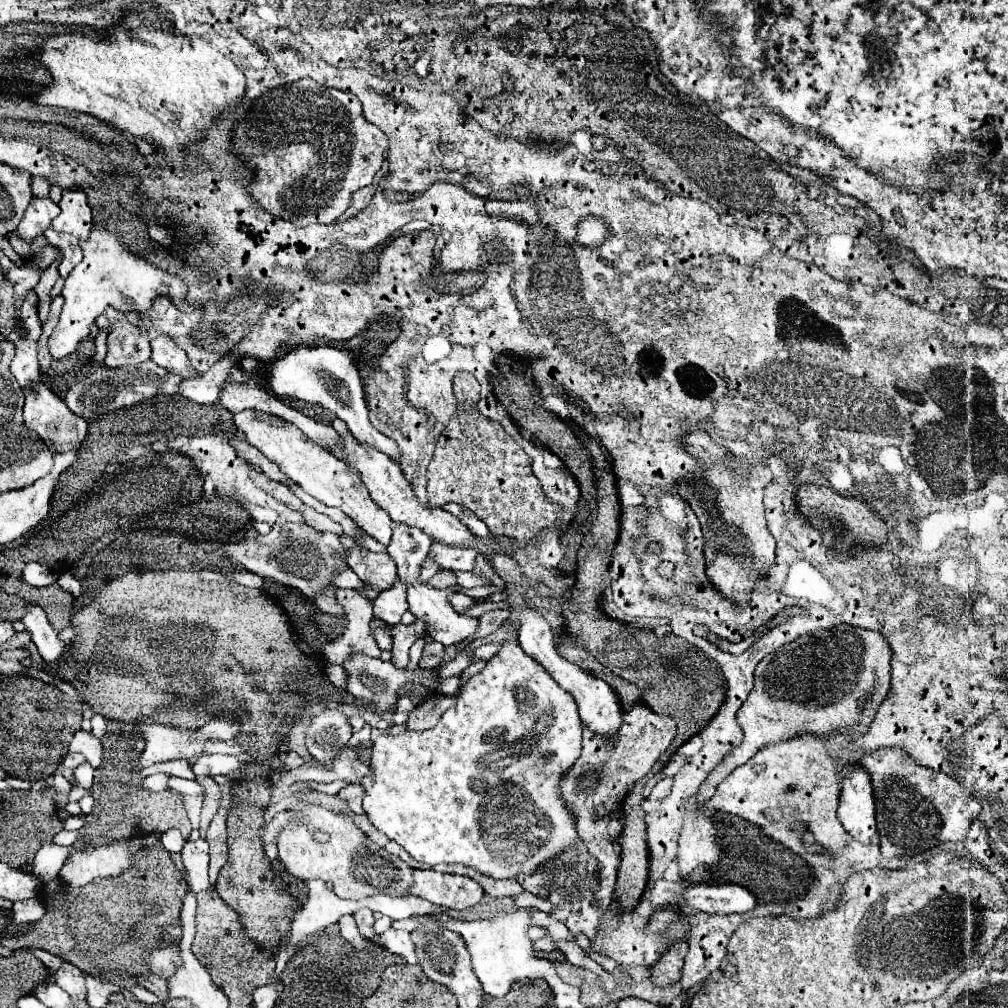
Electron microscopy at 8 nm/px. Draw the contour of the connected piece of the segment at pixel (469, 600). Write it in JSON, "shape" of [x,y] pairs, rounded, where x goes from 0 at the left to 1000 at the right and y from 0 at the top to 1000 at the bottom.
{"shape":[[[449,588],[447,590],[447,600],[449,600],[451,606],[455,606],[457,610],[461,610],[463,604],[467,604],[471,600],[471,594],[469,592],[463,592],[459,588]]]}

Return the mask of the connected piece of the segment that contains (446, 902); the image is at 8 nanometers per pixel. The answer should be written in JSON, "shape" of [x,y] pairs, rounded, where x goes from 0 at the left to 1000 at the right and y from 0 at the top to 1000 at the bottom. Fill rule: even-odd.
{"shape":[[[410,864],[408,888],[420,890],[432,898],[445,902],[465,902],[479,890],[479,882],[473,874],[457,868],[443,868],[434,864]]]}

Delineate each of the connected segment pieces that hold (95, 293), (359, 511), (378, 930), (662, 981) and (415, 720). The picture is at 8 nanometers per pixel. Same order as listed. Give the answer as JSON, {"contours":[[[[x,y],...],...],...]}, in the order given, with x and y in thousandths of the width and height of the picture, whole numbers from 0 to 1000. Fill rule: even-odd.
{"contours":[[[[92,225],[88,231],[88,237],[78,239],[82,247],[82,259],[68,271],[64,285],[61,289],[64,303],[59,313],[59,320],[55,328],[49,334],[49,350],[51,356],[63,356],[70,350],[74,350],[76,342],[90,330],[90,322],[96,318],[100,311],[104,311],[106,305],[114,305],[120,311],[138,309],[144,311],[150,307],[152,299],[156,295],[168,295],[176,307],[189,311],[195,307],[195,303],[186,301],[186,279],[180,275],[168,273],[164,267],[152,265],[142,255],[130,251],[124,243],[118,241],[118,237],[108,231],[102,225]]],[[[239,408],[233,412],[233,424],[237,430],[241,430],[245,434],[245,439],[249,439],[251,443],[255,443],[267,457],[275,459],[277,465],[295,481],[299,481],[301,487],[305,487],[309,493],[316,495],[318,499],[326,501],[326,503],[336,503],[342,511],[346,511],[364,531],[372,533],[378,541],[386,541],[388,537],[388,513],[386,509],[382,509],[366,491],[366,487],[362,485],[358,471],[350,469],[344,465],[344,461],[340,457],[336,457],[334,453],[330,453],[328,449],[322,449],[316,441],[309,439],[307,436],[303,436],[303,432],[283,420],[277,424],[267,422],[261,416],[259,408]]],[[[370,905],[370,910],[372,912],[370,921],[371,925],[373,928],[375,928],[377,936],[380,938],[380,935],[378,933],[377,928],[379,928],[384,922],[389,922],[388,917],[389,917],[389,912],[387,910],[384,910],[376,905]],[[382,912],[388,913],[388,915],[383,915]]],[[[672,934],[672,936],[664,938],[664,941],[656,949],[656,953],[646,959],[648,975],[654,977],[654,979],[660,979],[660,977],[675,973],[680,945],[682,945],[682,936],[680,934]]],[[[432,688],[432,689],[428,689],[428,691],[424,691],[418,699],[414,699],[414,701],[406,707],[406,713],[404,713],[404,717],[402,717],[404,725],[422,725],[422,723],[432,721],[432,717],[438,713],[438,709],[443,705],[443,702],[446,702],[451,698],[453,689],[454,688],[447,690]]]]}

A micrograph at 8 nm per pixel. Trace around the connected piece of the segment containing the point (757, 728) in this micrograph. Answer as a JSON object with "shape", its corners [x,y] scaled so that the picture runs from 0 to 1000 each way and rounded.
{"shape":[[[834,618],[828,624],[795,630],[757,654],[749,664],[747,686],[731,707],[739,733],[703,767],[693,783],[691,803],[709,787],[715,773],[763,737],[783,733],[791,727],[822,729],[826,725],[840,725],[844,733],[856,729],[882,686],[884,652],[884,642],[872,626]]]}

